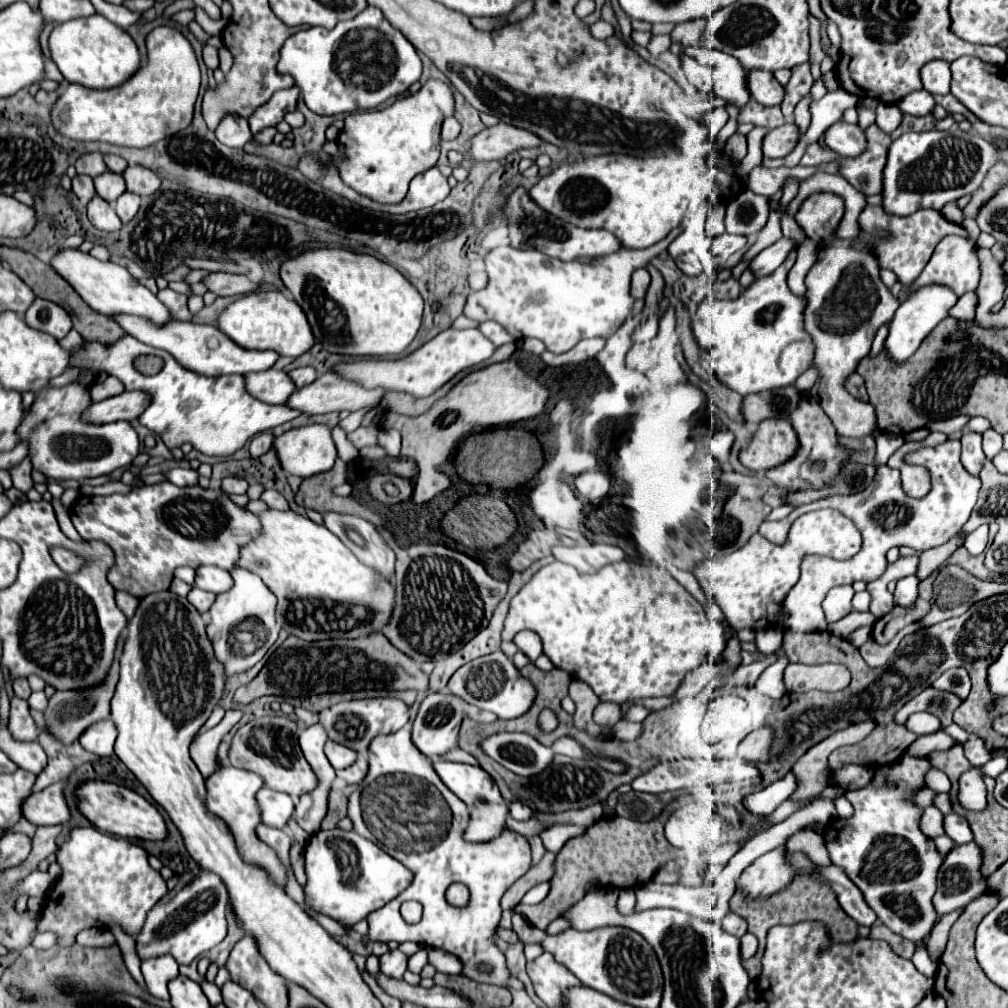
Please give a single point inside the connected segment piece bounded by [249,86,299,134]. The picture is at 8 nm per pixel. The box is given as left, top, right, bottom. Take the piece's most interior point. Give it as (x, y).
(272, 113)

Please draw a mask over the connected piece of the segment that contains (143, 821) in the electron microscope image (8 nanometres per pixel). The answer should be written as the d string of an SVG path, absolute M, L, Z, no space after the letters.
M87 782L77 792L77 806L85 814L85 818L103 832L121 836L121 838L139 838L139 840L167 840L169 830L165 826L159 810L147 802L137 792L109 784L109 782Z

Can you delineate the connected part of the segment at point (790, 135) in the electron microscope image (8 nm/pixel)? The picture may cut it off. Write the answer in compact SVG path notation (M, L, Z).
M797 124L779 126L763 138L763 156L765 158L783 158L797 146L799 138L801 138L801 130L797 128Z

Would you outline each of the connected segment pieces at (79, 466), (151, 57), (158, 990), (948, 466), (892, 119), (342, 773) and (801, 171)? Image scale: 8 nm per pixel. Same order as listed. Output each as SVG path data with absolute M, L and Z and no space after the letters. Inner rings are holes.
M79 384L51 388L47 396L35 398L31 412L25 414L19 426L19 436L29 440L29 454L35 470L55 480L85 480L131 466L141 446L135 428L129 422L111 422L103 426L79 424L75 416L79 416L87 404L91 404L87 388Z
M161 26L147 36L147 66L139 68L123 88L91 92L79 84L69 84L51 110L51 124L71 140L147 148L191 124L199 82L199 64L189 40L179 30Z
M159 956L155 960L141 962L141 972L145 976L149 992L159 1000L171 1000L167 984L179 976L179 966L173 956Z
M949 438L947 442L935 446L935 448L921 448L919 452L913 452L907 456L911 464L921 464L929 470L931 474L931 490L923 498L911 498L903 492L901 486L901 474L895 468L879 466L875 472L873 482L851 496L829 496L821 498L817 502L809 502L799 506L795 512L791 512L787 518L777 520L777 522L763 522L759 528L759 534L765 536L767 540L782 544L786 541L787 532L791 530L791 524L803 516L805 512L819 510L819 508L835 508L843 516L847 516L857 530L863 536L863 548L849 560L833 560L827 556L805 556L801 564L801 578L791 588L785 604L785 616L787 616L787 630L791 632L823 632L827 630L827 620L825 612L821 608L823 598L833 586L841 584L853 584L855 580L865 580L871 582L879 578L885 572L885 554L889 548L897 546L909 546L913 550L929 550L935 546L941 546L949 542L969 520L969 514L975 506L977 492L979 492L979 478L971 476L961 460L961 444L957 438Z
M881 102L877 106L877 126L883 132L891 134L901 124L901 120L903 120L903 112L895 104L883 104Z
M359 752L357 762L355 762L353 766L345 768L345 770L339 770L337 776L343 778L347 784L359 784L359 782L363 782L363 778L367 776L367 768L369 768L369 764L367 764L367 754L365 754L365 752Z
M757 166L751 176L749 176L749 190L763 194L767 198L771 198L777 190L781 190L783 180L785 178L797 178L797 180L805 180L807 176L815 174L819 168L803 168L803 166L795 166L795 168L777 168L777 170L769 170L763 166Z

